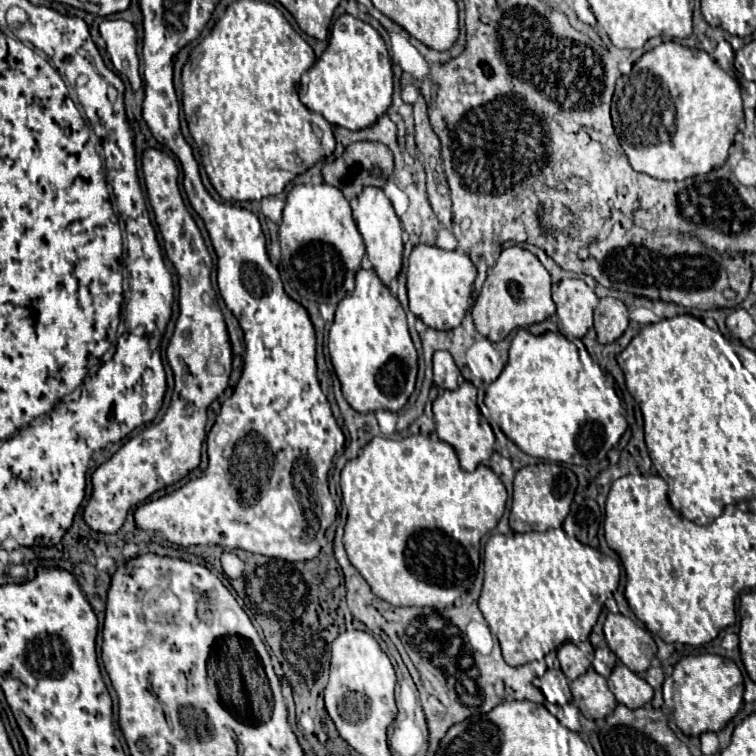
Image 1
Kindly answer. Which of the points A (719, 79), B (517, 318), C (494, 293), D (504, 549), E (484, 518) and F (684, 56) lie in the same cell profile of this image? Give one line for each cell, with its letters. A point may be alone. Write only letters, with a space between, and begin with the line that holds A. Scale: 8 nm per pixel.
A F
B C
D
E

